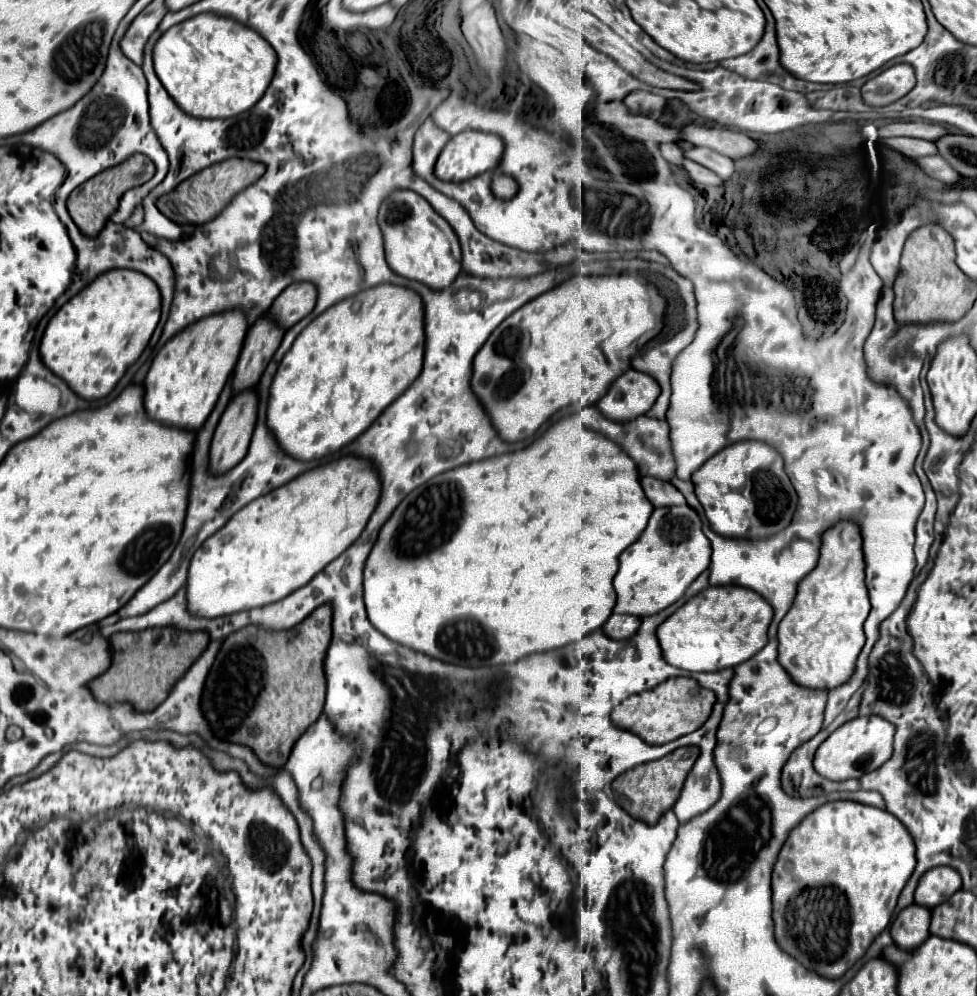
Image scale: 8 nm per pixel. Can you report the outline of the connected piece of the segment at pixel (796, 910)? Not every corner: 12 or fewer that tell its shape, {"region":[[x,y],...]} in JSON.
{"region":[[833,801],[773,869],[781,949],[839,979],[917,865],[885,809]]}

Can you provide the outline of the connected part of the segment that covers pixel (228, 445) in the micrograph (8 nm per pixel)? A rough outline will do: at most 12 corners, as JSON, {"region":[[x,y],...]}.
{"region":[[255,389],[231,399],[211,443],[211,475],[247,455]]}

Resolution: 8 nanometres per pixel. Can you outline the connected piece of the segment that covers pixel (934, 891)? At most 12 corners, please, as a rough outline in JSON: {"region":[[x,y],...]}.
{"region":[[935,867],[921,877],[915,903],[933,909],[959,889],[961,875]]}

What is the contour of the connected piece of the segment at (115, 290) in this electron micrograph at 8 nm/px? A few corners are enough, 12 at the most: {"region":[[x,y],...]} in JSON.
{"region":[[113,269],[49,321],[41,361],[107,397],[161,317],[157,285]]}

